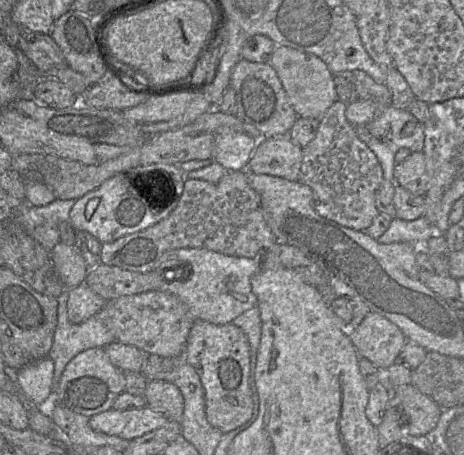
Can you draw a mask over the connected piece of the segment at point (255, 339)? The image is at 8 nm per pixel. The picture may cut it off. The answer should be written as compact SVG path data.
M253 307L246 310L239 316L237 316L232 323L237 327L241 328L245 333L248 344L249 344L249 357L251 363L249 363L249 374L251 375L251 392L253 399L253 413L250 422L242 429L245 430L250 427L256 420L259 413L259 397L255 386L255 366L256 366L256 355L261 338L261 319L259 309Z

